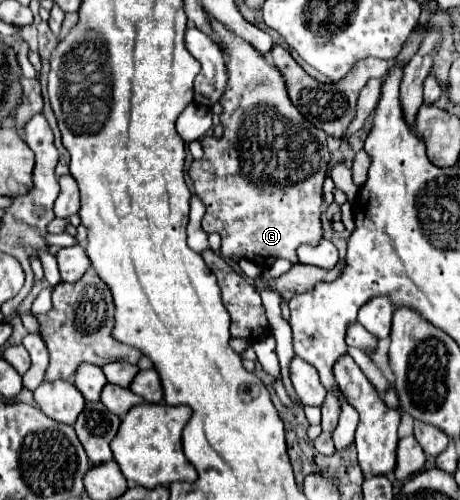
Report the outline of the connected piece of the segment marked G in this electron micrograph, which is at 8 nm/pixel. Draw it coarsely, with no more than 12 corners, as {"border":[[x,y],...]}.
{"border":[[226,45],[224,135],[188,171],[202,229],[268,269],[322,239],[326,133]]}

